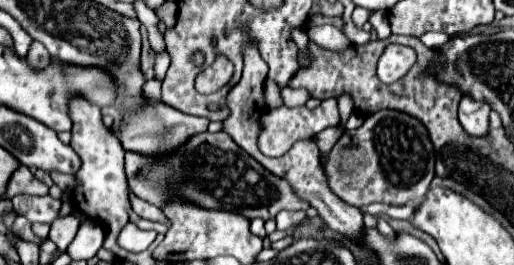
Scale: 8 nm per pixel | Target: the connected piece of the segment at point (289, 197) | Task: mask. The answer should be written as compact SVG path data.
M200 133L192 137L180 151L162 157L138 157L138 153L126 153L126 179L128 187L140 199L152 205L164 205L172 193L188 197L206 209L228 209L248 219L274 219L282 209L308 209L310 205L296 195L290 183L282 177L266 171L254 157L240 149L232 137L220 133Z

